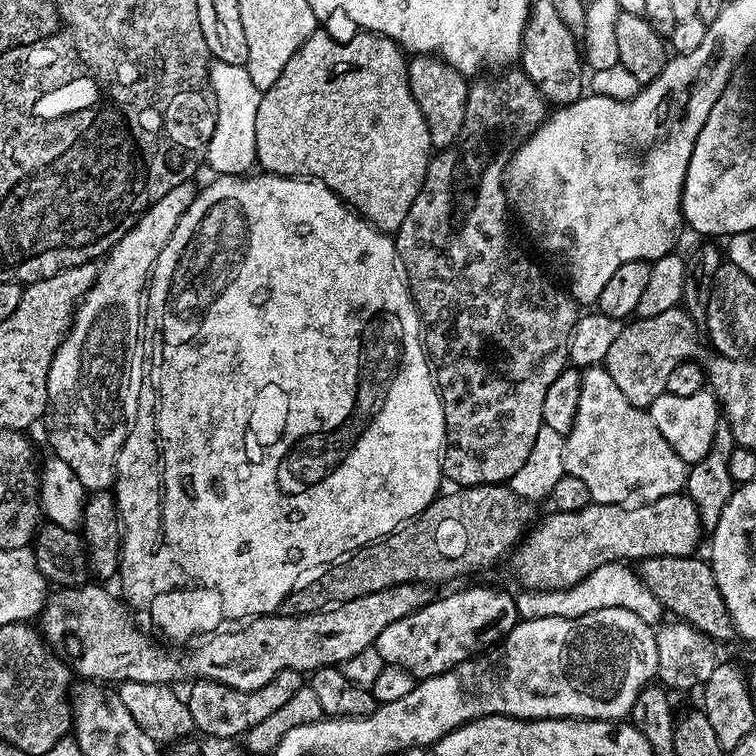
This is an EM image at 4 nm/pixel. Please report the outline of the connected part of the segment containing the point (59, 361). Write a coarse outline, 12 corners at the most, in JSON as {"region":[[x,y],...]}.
{"region":[[198,191],[106,253],[52,359],[42,425],[89,493],[115,485],[146,371],[158,254]]}

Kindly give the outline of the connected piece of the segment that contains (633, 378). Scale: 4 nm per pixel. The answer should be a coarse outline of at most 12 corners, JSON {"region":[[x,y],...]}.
{"region":[[680,306],[624,324],[603,363],[646,410],[702,332]]}

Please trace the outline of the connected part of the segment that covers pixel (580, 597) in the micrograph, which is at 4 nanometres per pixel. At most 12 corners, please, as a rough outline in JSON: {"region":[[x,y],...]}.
{"region":[[624,562],[569,588],[520,590],[517,613],[625,608],[656,626],[666,609]]}

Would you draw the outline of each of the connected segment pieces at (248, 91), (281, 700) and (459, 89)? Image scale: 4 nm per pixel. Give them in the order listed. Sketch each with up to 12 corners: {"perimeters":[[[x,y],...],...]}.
{"perimeters":[[[212,60],[216,125],[207,167],[239,176],[256,164],[262,93],[245,66]],[[285,668],[239,692],[197,680],[186,703],[197,733],[243,737],[305,687]],[[445,60],[408,62],[433,149],[459,141],[469,81]]]}

